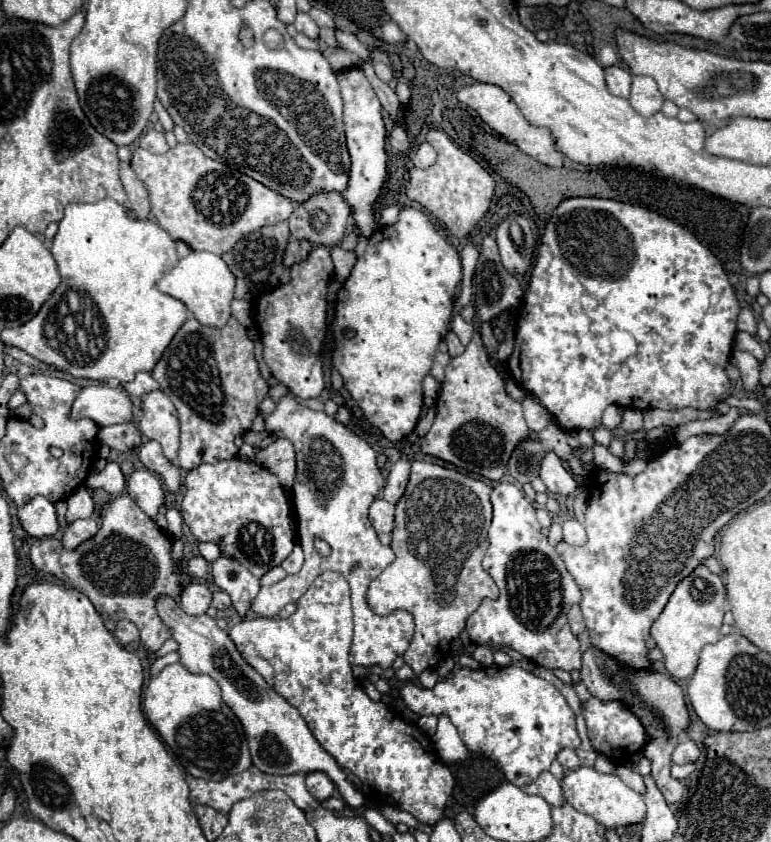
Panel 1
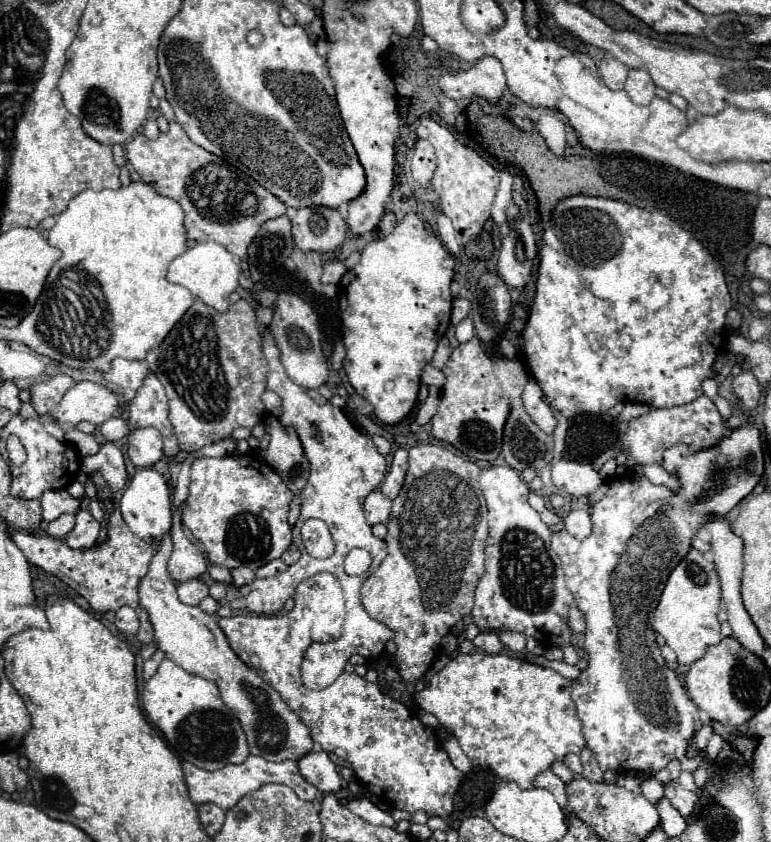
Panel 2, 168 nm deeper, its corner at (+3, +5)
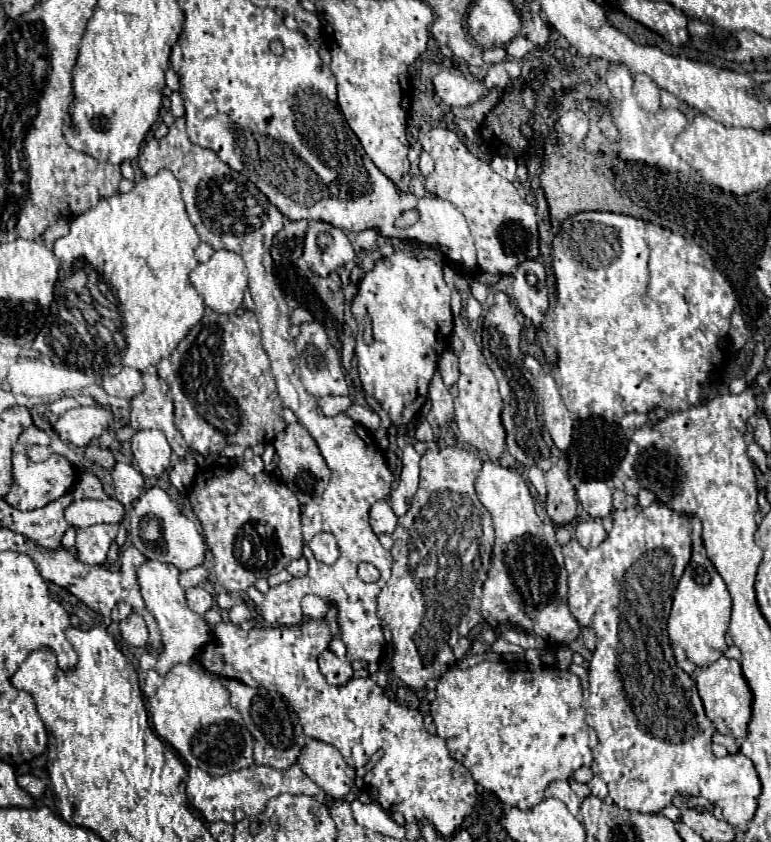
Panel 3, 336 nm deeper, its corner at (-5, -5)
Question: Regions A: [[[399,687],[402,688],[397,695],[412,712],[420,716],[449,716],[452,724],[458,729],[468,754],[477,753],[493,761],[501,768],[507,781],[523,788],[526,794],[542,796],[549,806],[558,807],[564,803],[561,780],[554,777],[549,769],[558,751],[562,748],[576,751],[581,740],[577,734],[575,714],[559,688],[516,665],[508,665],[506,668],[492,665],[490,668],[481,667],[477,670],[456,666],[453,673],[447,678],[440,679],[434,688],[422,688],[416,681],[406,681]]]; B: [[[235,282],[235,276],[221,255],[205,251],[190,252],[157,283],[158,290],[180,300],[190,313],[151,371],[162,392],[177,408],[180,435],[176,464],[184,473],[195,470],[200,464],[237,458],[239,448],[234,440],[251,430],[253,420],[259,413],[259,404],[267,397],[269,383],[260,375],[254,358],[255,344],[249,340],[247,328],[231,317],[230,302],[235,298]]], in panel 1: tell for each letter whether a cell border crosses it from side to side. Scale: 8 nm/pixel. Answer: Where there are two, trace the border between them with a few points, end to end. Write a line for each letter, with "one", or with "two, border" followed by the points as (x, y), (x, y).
A: two, border (548, 771), (542, 771), (522, 787)
B: two, border (190, 315), (203, 325), (214, 327), (223, 326), (230, 316)

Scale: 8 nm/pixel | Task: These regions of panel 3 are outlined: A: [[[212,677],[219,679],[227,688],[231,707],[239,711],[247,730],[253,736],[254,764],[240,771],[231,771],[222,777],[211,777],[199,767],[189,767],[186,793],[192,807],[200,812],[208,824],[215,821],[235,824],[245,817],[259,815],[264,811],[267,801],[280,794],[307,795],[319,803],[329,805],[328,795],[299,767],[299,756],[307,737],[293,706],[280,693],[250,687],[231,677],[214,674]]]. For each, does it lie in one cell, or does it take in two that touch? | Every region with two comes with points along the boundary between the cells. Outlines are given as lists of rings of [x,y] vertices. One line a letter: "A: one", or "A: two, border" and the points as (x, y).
A: two, border (253, 764), (268, 765), (281, 770), (286, 769), (291, 764), (297, 764)

